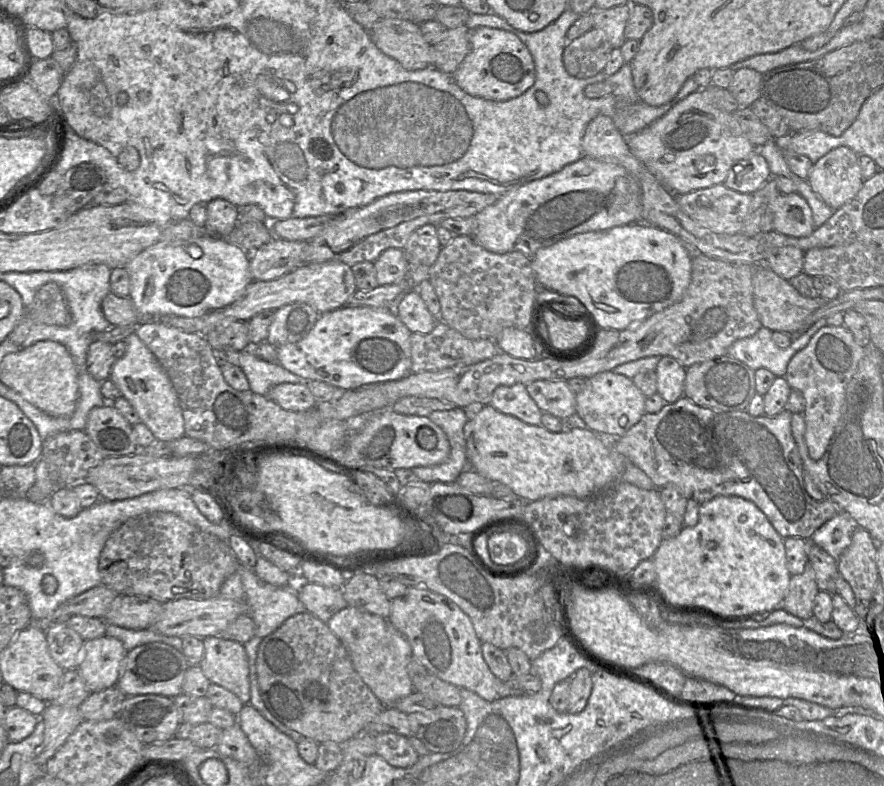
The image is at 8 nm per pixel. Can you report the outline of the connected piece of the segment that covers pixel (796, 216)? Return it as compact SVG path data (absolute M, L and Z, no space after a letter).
M798 192L780 193L772 203L773 231L792 236L807 237L815 230L812 210Z

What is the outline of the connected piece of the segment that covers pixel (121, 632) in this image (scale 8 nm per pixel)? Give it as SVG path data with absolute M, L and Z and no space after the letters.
M107 624L105 634L120 640L126 651L152 642L163 642L182 650L182 641L180 637L166 636L149 629L130 629L114 624Z

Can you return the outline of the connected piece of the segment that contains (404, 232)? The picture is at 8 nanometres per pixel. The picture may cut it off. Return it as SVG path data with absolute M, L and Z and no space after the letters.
M415 190L382 196L364 207L335 216L320 234L306 241L303 264L339 261L352 267L359 262L374 262L389 248L403 249L417 228L427 224L437 226L448 218L469 218L494 204L499 196L466 190Z

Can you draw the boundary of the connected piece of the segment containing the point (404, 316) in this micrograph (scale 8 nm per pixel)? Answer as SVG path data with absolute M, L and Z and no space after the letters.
M417 290L403 296L398 305L398 318L411 333L429 334L437 324Z

